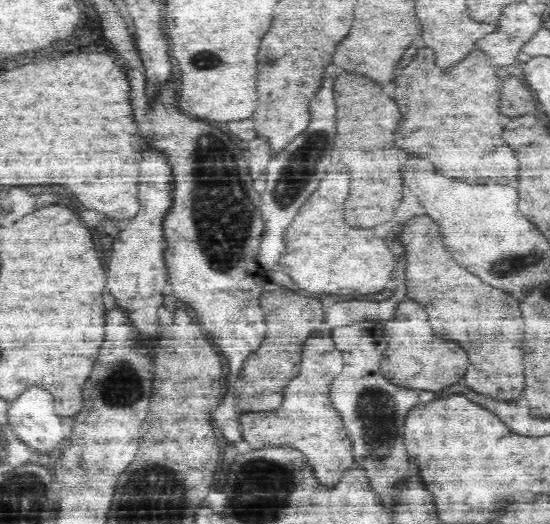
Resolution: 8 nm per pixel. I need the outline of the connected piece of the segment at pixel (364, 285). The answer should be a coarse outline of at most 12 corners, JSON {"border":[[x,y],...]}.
{"border":[[326,174],[281,232],[277,268],[300,290],[383,290],[389,239],[334,206]]}

